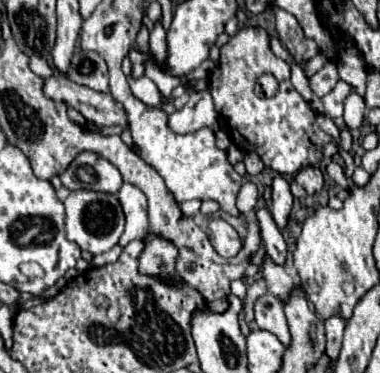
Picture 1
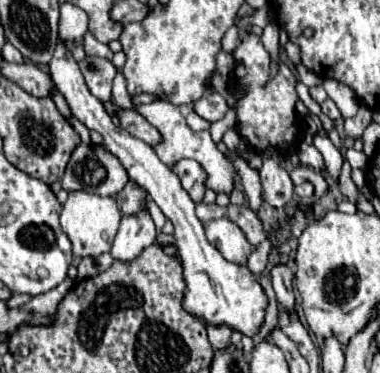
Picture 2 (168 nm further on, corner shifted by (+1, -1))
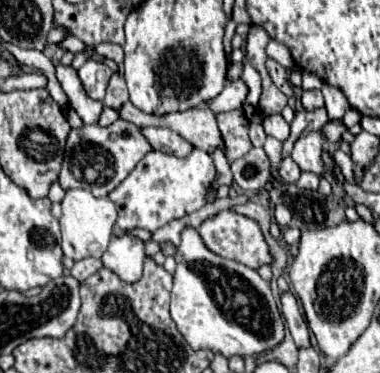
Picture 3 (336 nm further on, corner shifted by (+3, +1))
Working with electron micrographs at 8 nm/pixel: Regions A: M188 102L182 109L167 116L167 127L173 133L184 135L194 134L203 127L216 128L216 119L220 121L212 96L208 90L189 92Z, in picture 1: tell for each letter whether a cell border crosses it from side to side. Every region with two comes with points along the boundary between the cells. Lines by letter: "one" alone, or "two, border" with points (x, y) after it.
A: one

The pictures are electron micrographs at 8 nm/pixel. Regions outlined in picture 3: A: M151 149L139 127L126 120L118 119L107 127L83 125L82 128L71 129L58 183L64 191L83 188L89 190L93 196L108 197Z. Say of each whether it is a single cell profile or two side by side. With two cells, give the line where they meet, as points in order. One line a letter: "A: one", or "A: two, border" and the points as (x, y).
A: one

